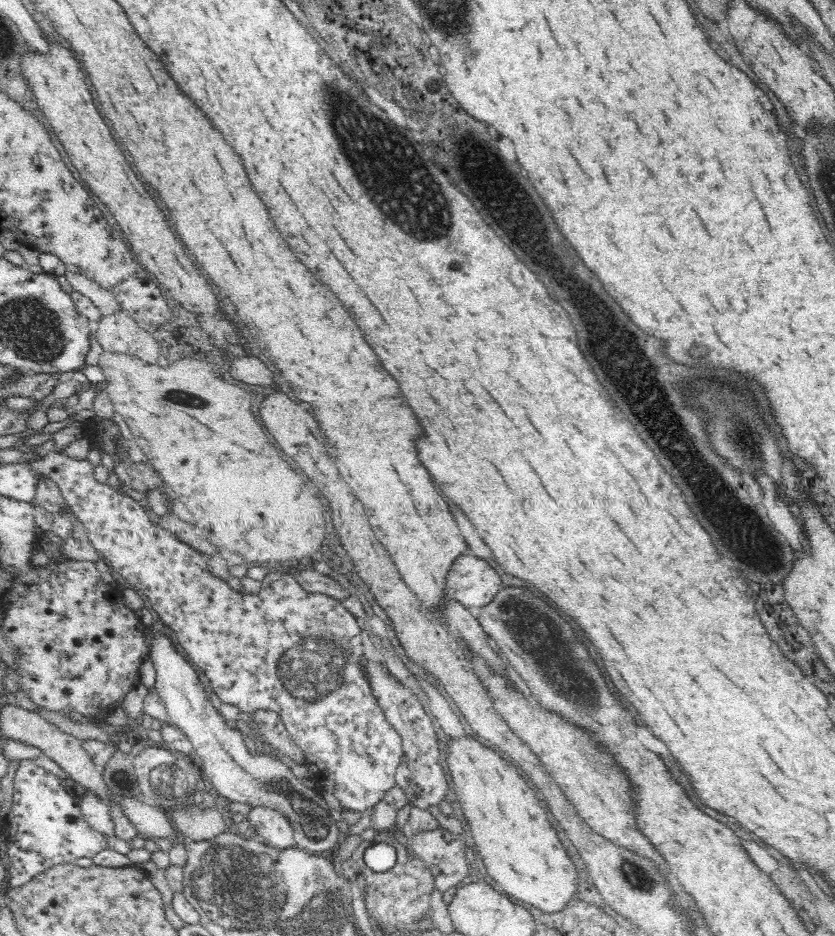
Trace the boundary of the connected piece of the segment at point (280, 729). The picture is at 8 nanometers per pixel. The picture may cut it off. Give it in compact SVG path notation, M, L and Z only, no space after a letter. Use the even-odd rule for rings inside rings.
M254 710L251 714L257 724L257 727L252 726L251 728L256 730L258 737L264 740L266 744L274 747L276 750L274 754L284 755L298 765L305 763L302 750L294 743L290 735L288 735L286 727L282 725L280 717L274 711Z

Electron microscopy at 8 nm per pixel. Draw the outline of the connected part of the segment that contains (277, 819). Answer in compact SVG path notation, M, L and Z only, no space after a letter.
M262 806L252 807L246 815L245 825L249 827L250 834L259 837L268 846L274 847L274 850L284 851L285 848L295 846L295 832L289 823L289 820L277 810L265 808Z

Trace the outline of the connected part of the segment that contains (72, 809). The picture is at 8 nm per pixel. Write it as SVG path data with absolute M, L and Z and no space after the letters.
M33 760L20 761L20 766L18 766L14 776L12 805L13 819L8 822L8 828L4 828L3 837L6 838L6 854L8 854L8 860L10 860L10 864L6 866L9 888L24 886L52 866L73 863L81 857L92 859L101 850L111 845L108 844L102 833L96 831L87 823L87 820L82 816L80 801L74 796L73 792L68 793L57 776L46 772L40 766L36 766Z

